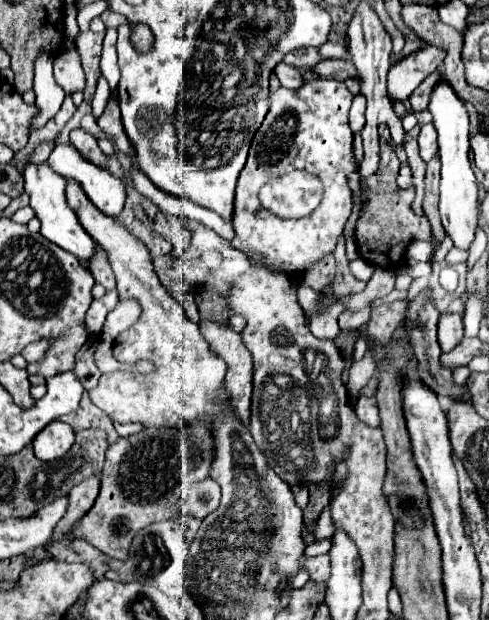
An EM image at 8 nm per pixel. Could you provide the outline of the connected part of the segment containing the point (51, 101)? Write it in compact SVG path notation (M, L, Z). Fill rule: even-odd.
M44 52L38 54L36 62L34 62L34 92L36 92L36 106L38 106L38 116L32 122L32 130L44 126L44 122L48 122L62 106L64 100L64 90L56 84L54 76L52 76L52 62L54 56Z

